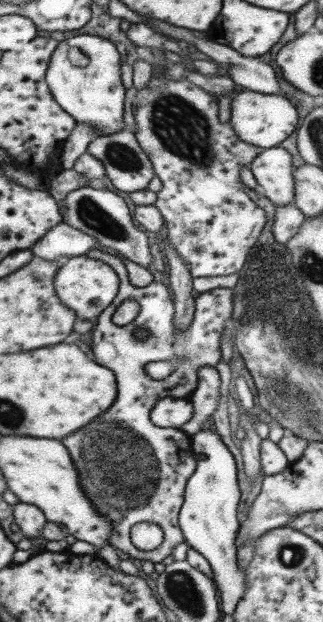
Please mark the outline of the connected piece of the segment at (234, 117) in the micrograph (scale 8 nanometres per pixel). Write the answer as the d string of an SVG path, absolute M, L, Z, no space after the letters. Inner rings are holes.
M249 90L231 91L229 120L239 140L252 144L260 150L280 145L298 128L300 118L288 99L276 94L260 94Z

